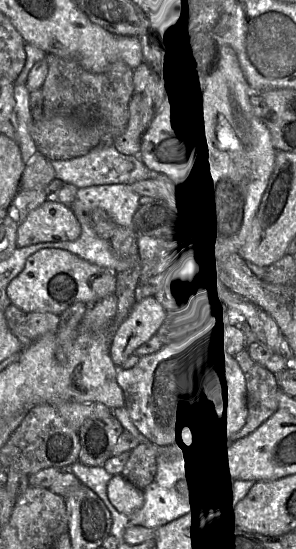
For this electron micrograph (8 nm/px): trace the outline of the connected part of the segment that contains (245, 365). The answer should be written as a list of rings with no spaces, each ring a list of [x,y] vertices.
[[[247,350],[240,356],[238,366],[246,382],[248,418],[242,432],[232,440],[233,444],[241,444],[279,408],[277,401],[279,387],[275,375],[255,363]]]

